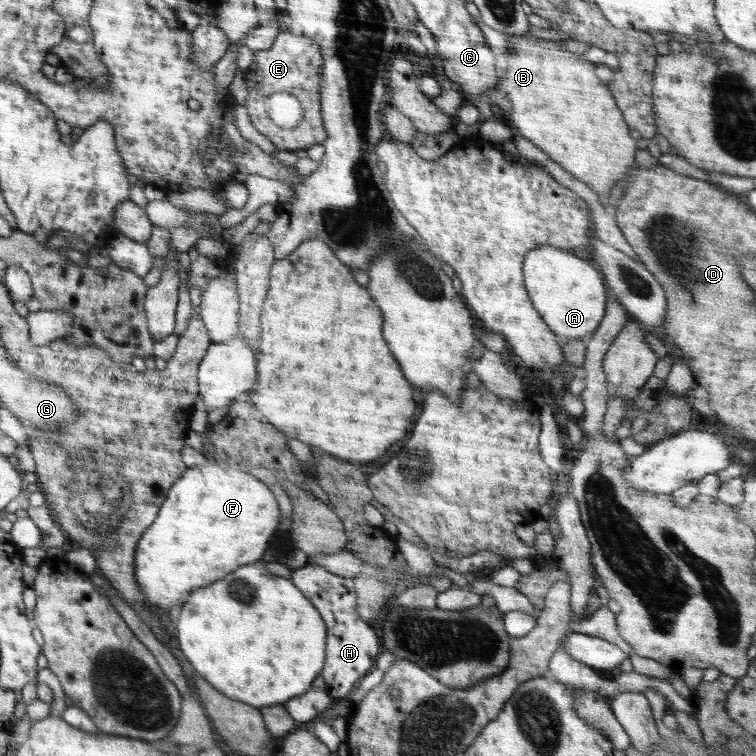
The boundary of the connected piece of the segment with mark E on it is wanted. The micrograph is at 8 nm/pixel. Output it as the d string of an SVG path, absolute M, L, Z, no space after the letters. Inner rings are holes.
M284 28L275 36L275 41L266 50L256 51L249 68L244 70L248 89L246 108L250 120L260 132L275 144L278 150L298 151L322 144L327 137L321 111L321 72L323 58L318 44L309 36L297 36ZM270 96L294 96L298 108L302 108L302 119L294 126L278 126L270 116Z

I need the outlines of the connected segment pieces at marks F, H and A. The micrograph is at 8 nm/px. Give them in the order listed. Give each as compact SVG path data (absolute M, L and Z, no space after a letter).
M208 457L208 461L202 466L187 468L184 471L184 474L170 487L168 495L166 496L162 507L160 507L157 517L142 533L142 536L138 539L136 545L134 553L134 578L141 589L141 593L144 595L145 604L150 608L156 608L157 611L170 611L175 614L175 611L180 608L184 601L186 601L191 592L194 592L199 588L206 588L206 585L212 584L212 582L216 582L216 580L222 580L222 576L234 572L234 570L240 566L261 562L262 555L269 548L270 542L274 540L274 536L276 536L277 526L279 525L279 516L280 507L278 507L276 495L272 495L268 486L256 476L253 476L240 468L232 468L231 466L217 464L211 457Z
M307 564L291 572L291 581L312 601L327 626L326 656L321 670L324 690L332 699L346 697L352 687L374 669L381 654L380 641L374 629L355 611L353 579L334 574L320 565Z
M548 245L529 250L523 260L523 281L534 308L560 343L588 339L598 328L606 310L607 287L586 255Z

